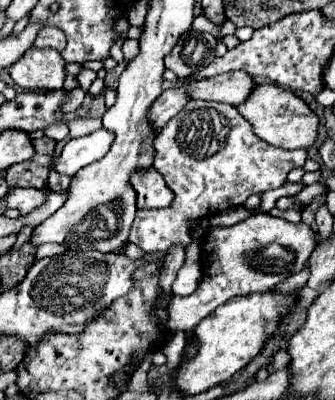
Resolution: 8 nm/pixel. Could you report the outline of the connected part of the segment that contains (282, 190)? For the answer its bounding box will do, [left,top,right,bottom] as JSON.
[260,181,304,203]

